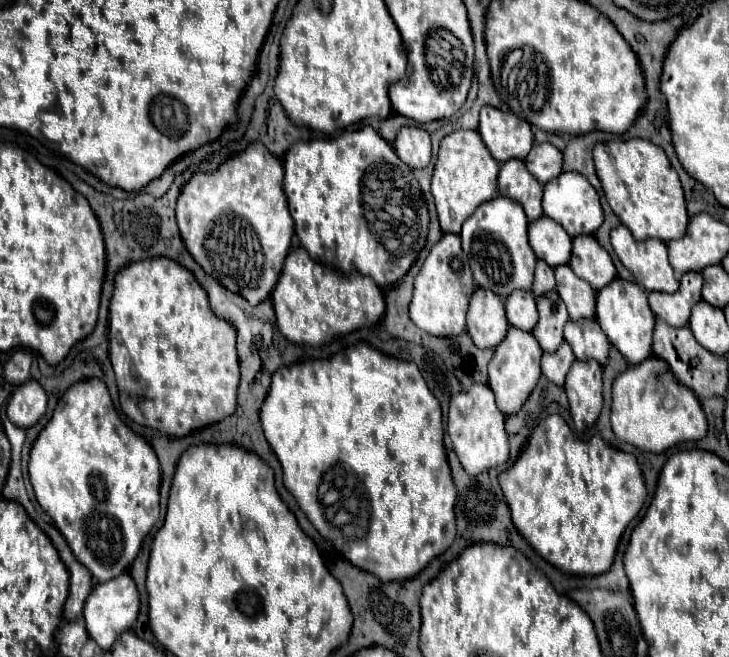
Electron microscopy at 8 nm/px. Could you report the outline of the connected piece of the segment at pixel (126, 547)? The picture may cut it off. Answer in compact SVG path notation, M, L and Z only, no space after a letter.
M91 378L73 384L57 402L53 418L41 430L29 452L29 480L37 502L53 518L71 552L97 582L107 582L129 570L143 538L159 520L161 468L151 444L121 422L103 380Z

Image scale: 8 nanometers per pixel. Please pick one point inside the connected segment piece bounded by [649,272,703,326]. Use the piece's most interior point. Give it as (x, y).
(675, 308)

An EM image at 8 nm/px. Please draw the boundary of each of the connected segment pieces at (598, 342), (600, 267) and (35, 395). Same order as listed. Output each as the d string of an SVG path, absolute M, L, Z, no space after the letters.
M593 318L569 320L565 326L565 340L573 348L577 360L595 358L599 364L607 362L609 340L603 334L601 326Z
M595 236L573 238L569 266L579 278L589 282L595 290L601 290L617 276L611 256L599 246Z
M27 380L21 384L7 402L7 416L19 428L33 426L43 414L47 406L47 394L39 382Z

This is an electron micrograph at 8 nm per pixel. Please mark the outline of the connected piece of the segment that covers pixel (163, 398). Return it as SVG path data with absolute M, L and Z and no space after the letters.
M149 258L131 262L117 272L109 304L109 358L119 386L121 408L137 424L181 438L191 430L231 416L239 386L235 338L235 328L213 314L205 290L177 260Z

